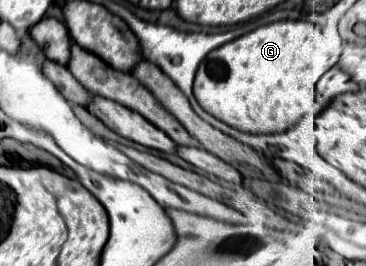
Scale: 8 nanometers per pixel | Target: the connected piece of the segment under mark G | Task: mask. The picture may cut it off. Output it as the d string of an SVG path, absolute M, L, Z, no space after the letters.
M281 20L273 24L265 24L255 28L249 34L243 34L221 48L209 52L209 56L201 62L201 68L195 76L193 94L197 102L217 120L251 134L275 134L281 130L289 130L295 126L307 112L315 106L315 86L321 76L329 70L329 66L313 66L313 58L323 56L313 50L311 40L307 36L313 34L313 24L307 20Z

